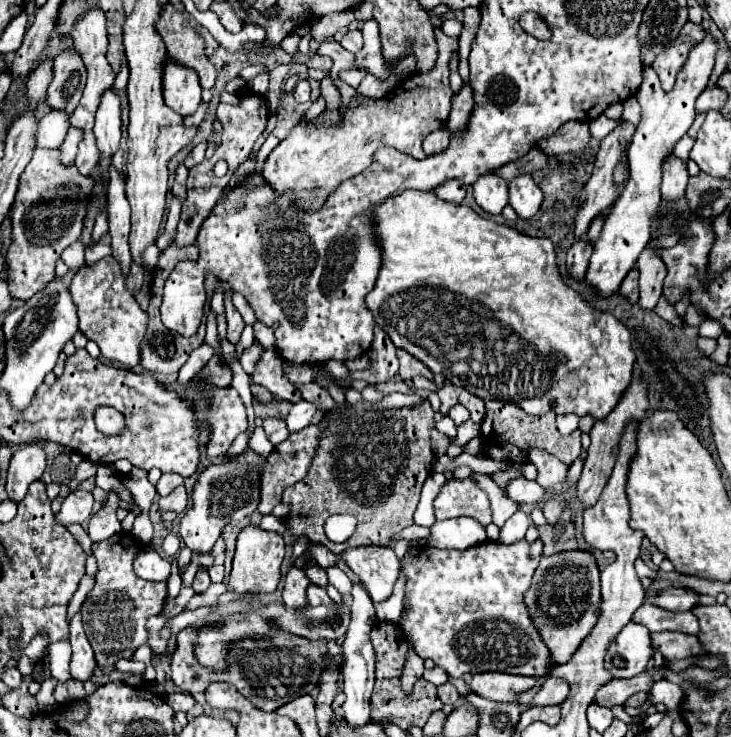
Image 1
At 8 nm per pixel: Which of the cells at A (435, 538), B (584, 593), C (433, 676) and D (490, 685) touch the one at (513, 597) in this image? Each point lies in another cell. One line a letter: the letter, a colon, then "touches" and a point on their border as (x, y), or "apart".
A: touches (455, 548)
B: touches (531, 617)
C: touches (443, 668)
D: touches (502, 672)

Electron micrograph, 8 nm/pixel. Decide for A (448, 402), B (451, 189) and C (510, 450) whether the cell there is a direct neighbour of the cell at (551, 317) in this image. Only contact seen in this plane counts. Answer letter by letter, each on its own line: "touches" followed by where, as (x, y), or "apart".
A: touches (452, 384)
B: touches (446, 200)
C: touches (521, 407)

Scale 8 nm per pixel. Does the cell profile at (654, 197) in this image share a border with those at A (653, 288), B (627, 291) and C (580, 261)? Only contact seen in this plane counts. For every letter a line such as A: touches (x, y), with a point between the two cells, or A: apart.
A: touches (639, 256)
B: touches (624, 278)
C: touches (588, 261)

